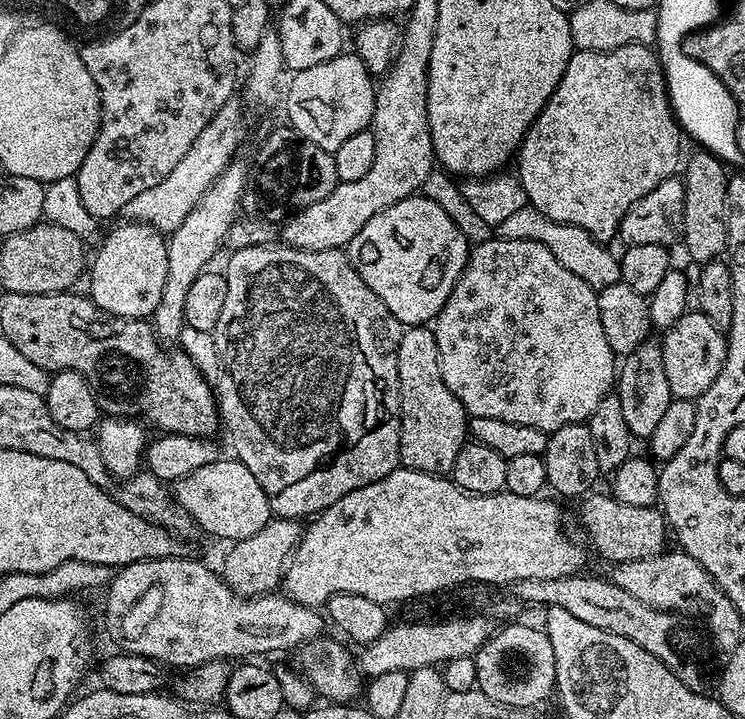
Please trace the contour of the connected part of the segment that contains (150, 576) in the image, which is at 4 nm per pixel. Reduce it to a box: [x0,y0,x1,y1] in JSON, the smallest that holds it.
[104,556,326,670]

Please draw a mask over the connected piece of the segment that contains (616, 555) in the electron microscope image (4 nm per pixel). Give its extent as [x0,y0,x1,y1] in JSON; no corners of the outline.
[579,494,670,565]

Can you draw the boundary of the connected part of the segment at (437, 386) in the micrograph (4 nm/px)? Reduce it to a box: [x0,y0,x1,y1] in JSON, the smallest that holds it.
[396,327,470,476]

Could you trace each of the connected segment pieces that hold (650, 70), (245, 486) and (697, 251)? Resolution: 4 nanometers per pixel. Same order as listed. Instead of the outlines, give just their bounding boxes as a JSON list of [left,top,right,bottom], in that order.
[[514,45,682,242],[175,458,273,542],[682,150,729,266]]

